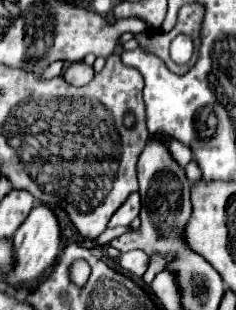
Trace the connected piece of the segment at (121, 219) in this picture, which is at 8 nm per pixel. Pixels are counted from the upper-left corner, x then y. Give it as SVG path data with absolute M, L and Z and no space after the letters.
M132 193L126 203L112 215L108 227L128 227L140 213L140 195Z

